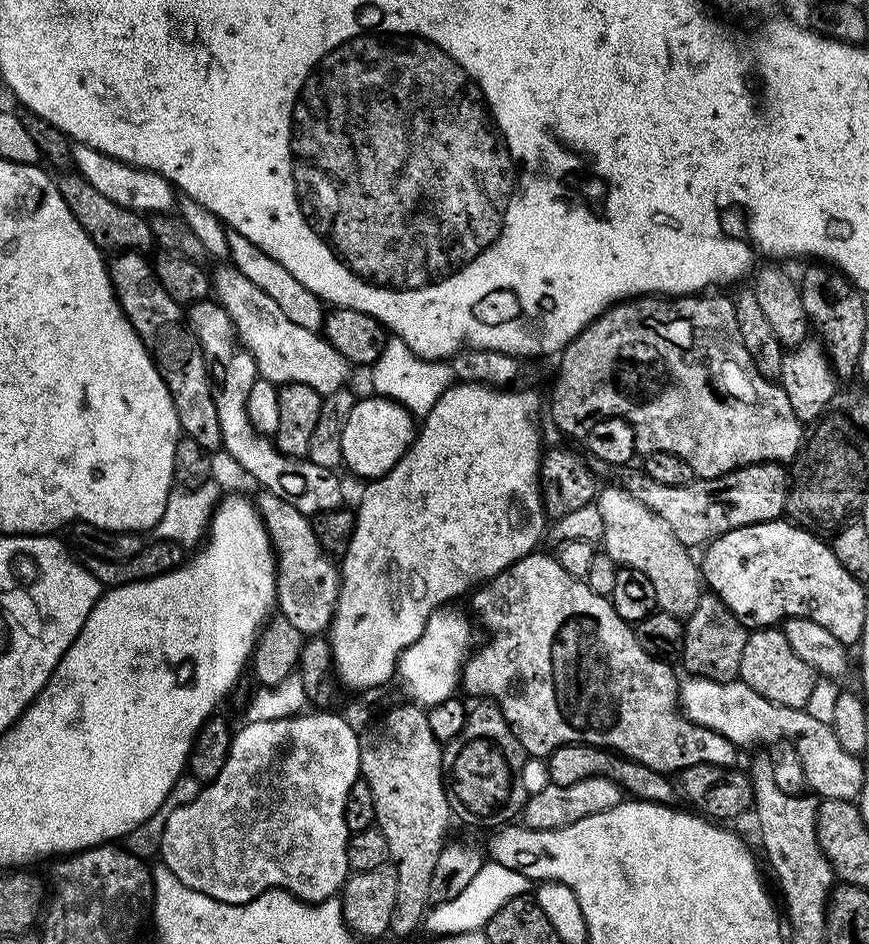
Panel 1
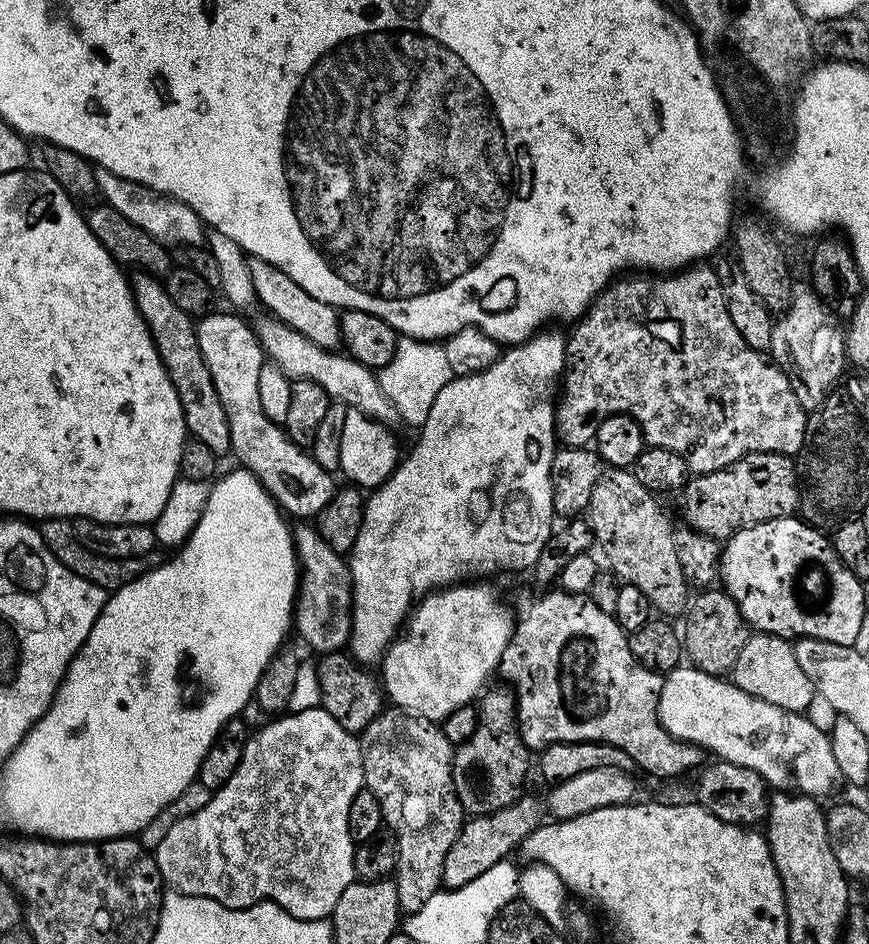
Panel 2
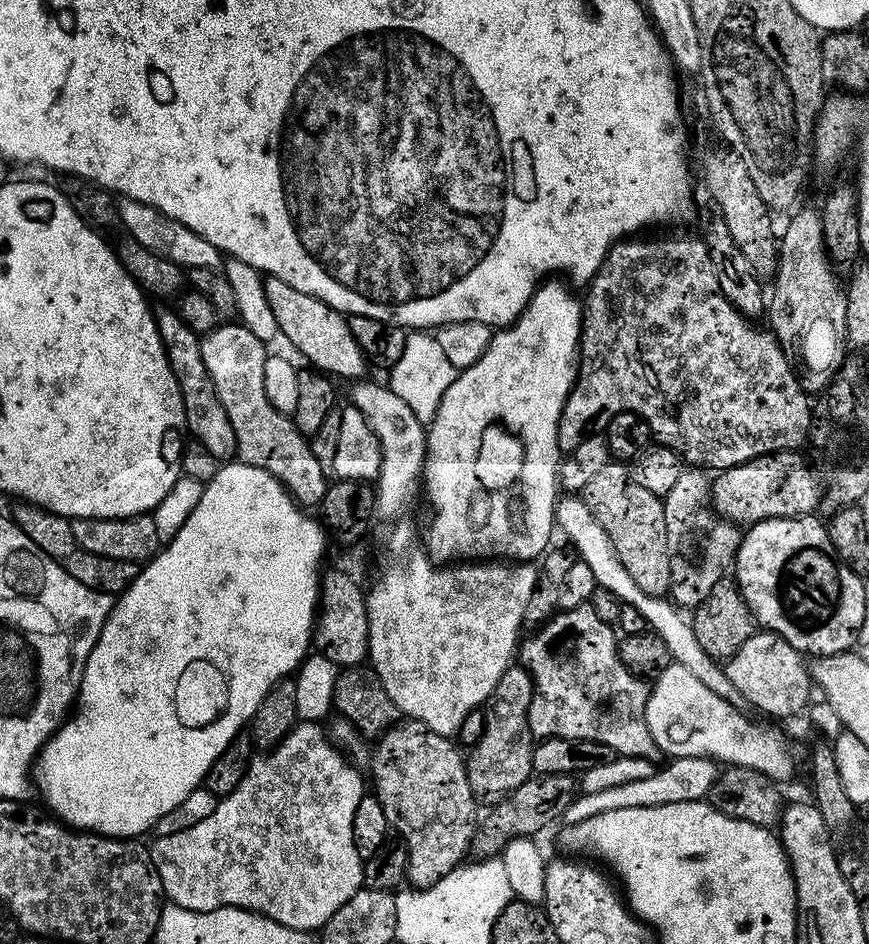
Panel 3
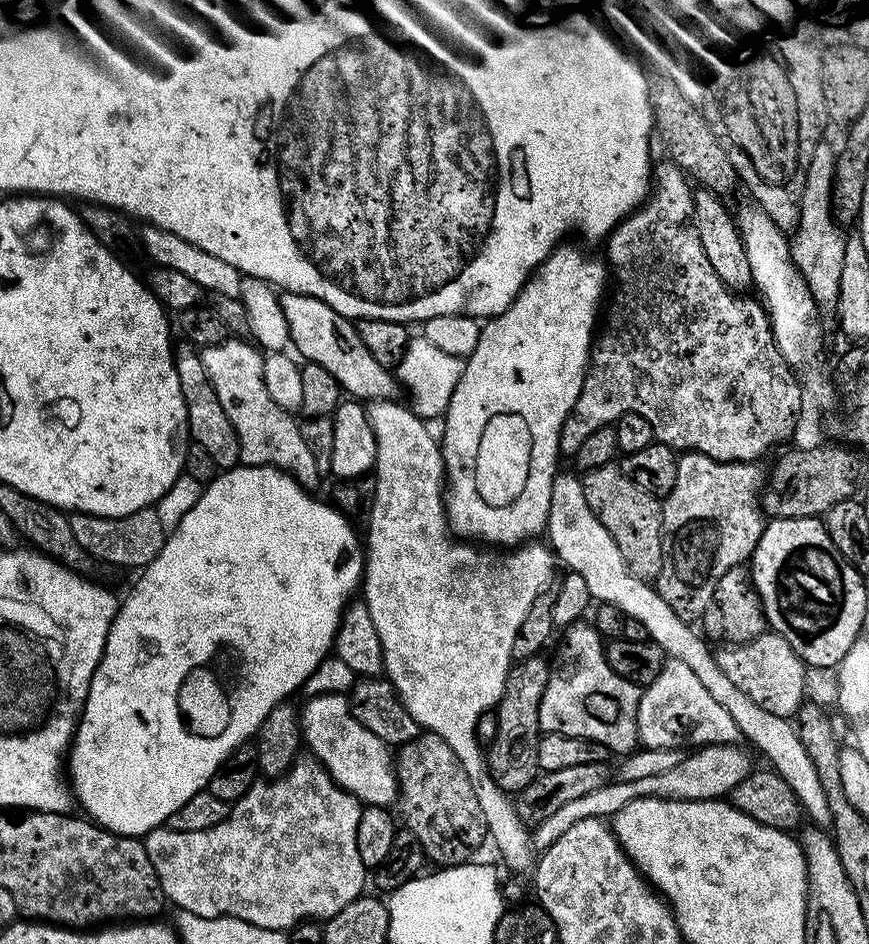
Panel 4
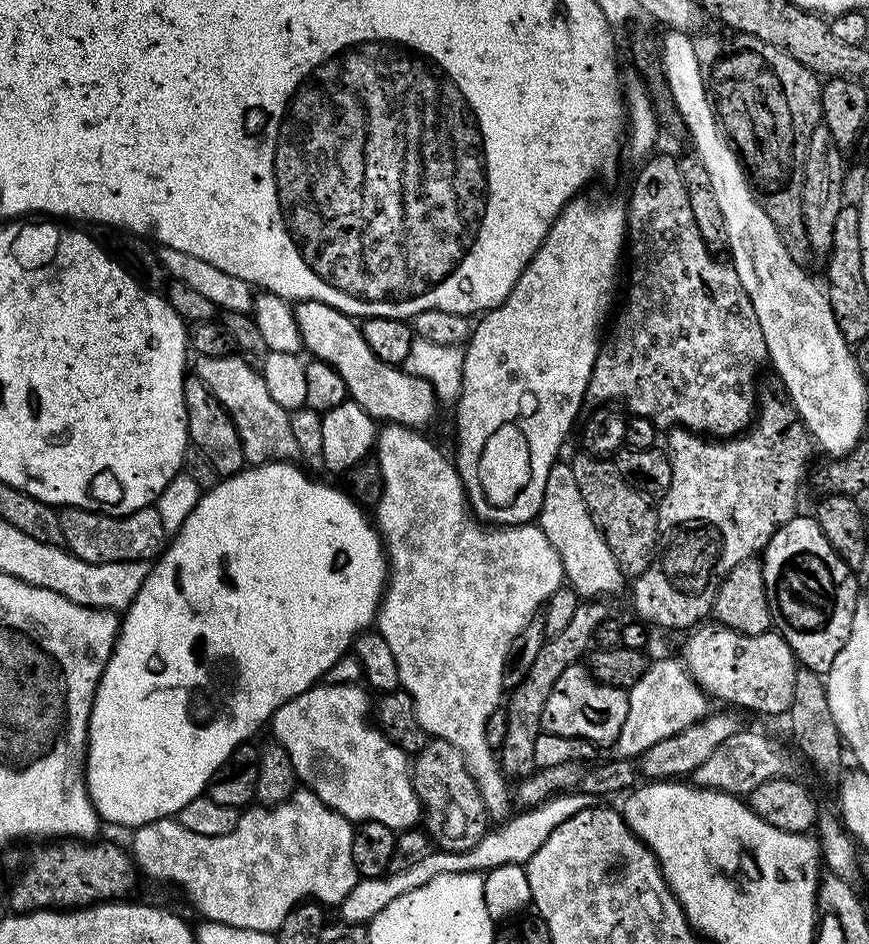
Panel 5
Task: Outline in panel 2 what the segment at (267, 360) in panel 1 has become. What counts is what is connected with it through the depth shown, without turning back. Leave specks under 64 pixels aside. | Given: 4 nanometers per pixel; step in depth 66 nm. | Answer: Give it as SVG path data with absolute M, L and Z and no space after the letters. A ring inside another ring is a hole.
M275 318L255 321L254 331L264 355L273 364L277 364L292 380L309 380L318 382L322 390L332 400L341 400L349 409L364 412L372 419L380 421L385 426L397 423L398 417L394 408L394 402L382 394L382 386L377 373L371 368L362 366L357 360L347 354L341 354L336 350L325 350L310 342L308 338L302 338L296 330L290 330L283 322Z

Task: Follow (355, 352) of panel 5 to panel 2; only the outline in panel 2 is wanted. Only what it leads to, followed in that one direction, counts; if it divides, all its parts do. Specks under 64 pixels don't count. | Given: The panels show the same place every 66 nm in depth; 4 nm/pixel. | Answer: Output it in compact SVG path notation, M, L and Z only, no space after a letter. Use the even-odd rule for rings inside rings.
M248 256L247 259L256 300L259 307L262 306L268 311L265 313L271 314L286 326L290 326L290 330L296 330L298 334L302 334L302 338L308 338L322 349L332 350L340 344L340 318L337 309L306 294L306 290L302 290L302 286L298 286L298 282L290 278L290 274L278 270L278 266L259 260L257 256Z

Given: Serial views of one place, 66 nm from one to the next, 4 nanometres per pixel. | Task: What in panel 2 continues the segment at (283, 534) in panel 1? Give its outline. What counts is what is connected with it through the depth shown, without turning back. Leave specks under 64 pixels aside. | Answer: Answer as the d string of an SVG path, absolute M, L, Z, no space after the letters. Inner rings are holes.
M308 522L295 525L292 542L296 546L298 587L294 605L294 632L316 654L338 652L348 648L352 636L352 572L347 559L333 550Z

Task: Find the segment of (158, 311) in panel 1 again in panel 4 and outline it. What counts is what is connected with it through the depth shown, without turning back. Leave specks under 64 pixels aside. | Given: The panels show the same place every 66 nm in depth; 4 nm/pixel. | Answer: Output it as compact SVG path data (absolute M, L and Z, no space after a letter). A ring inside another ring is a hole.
M187 342L175 345L174 359L178 370L178 386L182 386L182 398L186 402L186 418L191 443L202 446L210 458L214 458L217 469L227 470L240 464L240 447L238 434L234 434L234 426L230 426L230 418L226 418L226 410L222 410L222 402L218 402L218 394L214 394L214 386L206 374L206 366L202 366L199 351Z

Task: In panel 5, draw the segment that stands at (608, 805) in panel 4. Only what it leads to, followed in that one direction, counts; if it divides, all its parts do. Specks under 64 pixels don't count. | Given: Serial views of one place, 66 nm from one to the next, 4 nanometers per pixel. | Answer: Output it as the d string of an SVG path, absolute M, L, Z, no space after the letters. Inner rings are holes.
M739 729L724 740L716 750L690 775L695 787L712 791L728 792L732 795L747 796L764 781L781 775L788 766L788 754L781 746L774 744L766 735L752 730ZM583 790L577 792L560 792L553 795L543 804L529 807L522 810L524 812L511 815L508 820L503 821L498 827L491 829L480 839L470 850L462 852L441 852L432 850L419 862L406 868L404 871L390 872L378 878L362 878L352 888L350 894L338 906L341 916L345 923L364 924L378 915L392 900L398 896L416 889L440 874L476 872L483 873L494 869L499 865L523 864L527 865L535 851L539 849L546 838L550 836L566 822L567 818L572 818L574 814L580 813L584 809L593 807L594 798L591 793ZM518 814L518 815L517 815ZM498 828L498 829L496 829Z

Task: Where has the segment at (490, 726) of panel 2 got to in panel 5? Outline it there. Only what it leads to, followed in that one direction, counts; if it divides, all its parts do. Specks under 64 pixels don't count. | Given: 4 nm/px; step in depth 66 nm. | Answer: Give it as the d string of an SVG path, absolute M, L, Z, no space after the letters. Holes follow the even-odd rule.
M581 602L578 610L574 610L574 618L562 634L547 637L542 650L535 657L529 672L521 680L521 684L511 689L506 700L508 712L508 725L506 738L498 749L500 767L504 770L505 777L523 778L537 771L534 762L534 742L540 737L542 731L542 710L546 706L546 698L550 698L550 690L554 690L554 682L562 678L562 670L581 659L580 655L587 653L593 647L592 632L600 628L600 623L608 616L608 608L604 602Z

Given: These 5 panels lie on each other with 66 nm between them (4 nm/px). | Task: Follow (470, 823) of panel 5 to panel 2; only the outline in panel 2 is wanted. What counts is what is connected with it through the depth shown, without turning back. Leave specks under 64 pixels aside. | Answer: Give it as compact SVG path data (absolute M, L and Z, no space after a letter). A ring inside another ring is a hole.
M388 706L364 728L358 736L362 766L364 767L364 788L374 794L381 806L381 818L386 828L393 832L396 844L396 867L394 881L397 886L397 900L401 913L414 913L442 888L442 866L454 838L466 823L466 813L456 797L456 786L452 781L452 753L454 745L448 740L441 725L425 716L415 716L402 708Z

